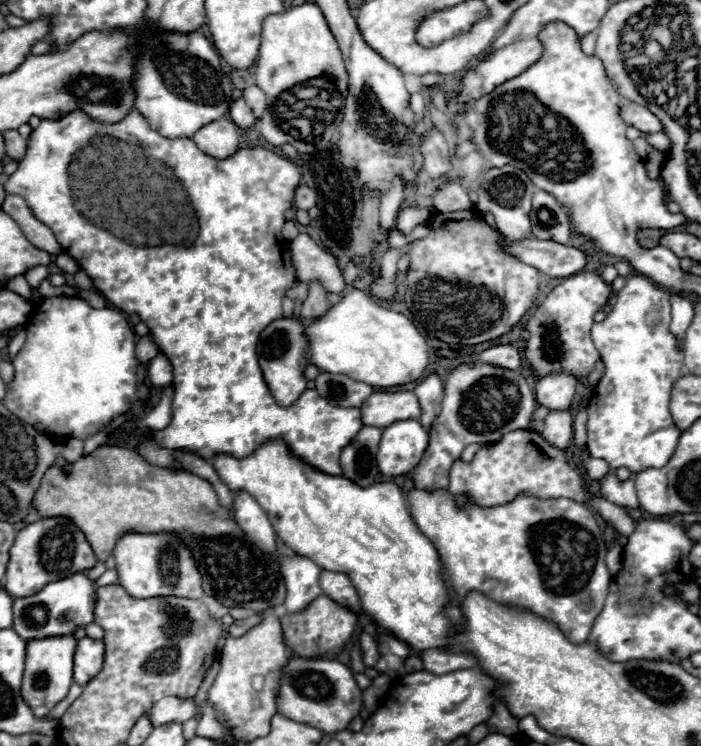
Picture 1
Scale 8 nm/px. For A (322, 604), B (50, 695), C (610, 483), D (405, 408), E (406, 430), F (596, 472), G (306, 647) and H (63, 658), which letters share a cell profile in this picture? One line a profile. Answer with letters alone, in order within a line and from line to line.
A G
B H
C
D
E
F

